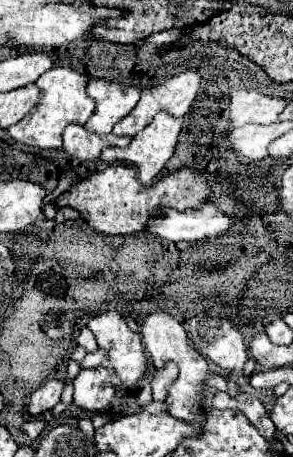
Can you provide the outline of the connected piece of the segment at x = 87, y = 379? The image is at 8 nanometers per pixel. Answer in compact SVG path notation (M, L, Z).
M83 368L73 378L73 402L87 412L103 412L109 408L115 386L113 372L109 368Z

